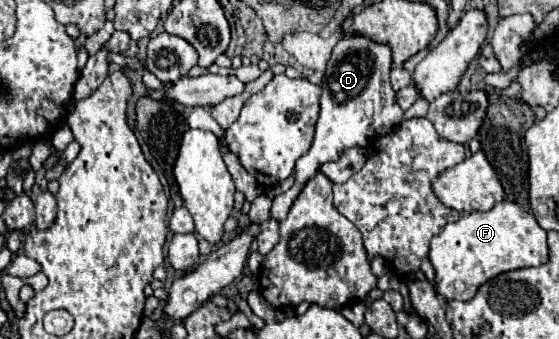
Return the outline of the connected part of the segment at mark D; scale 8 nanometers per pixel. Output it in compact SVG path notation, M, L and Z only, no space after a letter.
M361 34L343 36L333 48L333 56L327 64L325 78L321 84L321 112L315 128L315 140L307 154L303 154L295 164L295 184L285 194L277 196L271 206L271 218L283 220L305 186L307 180L315 176L319 164L339 158L339 152L351 146L367 146L375 138L395 130L401 124L403 110L395 104L395 92L389 84L391 70L391 48L387 44L373 42Z

